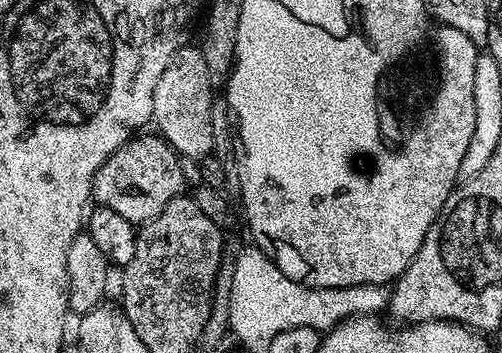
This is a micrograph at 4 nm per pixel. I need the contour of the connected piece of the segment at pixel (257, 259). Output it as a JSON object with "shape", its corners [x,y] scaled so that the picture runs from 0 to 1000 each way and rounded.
{"shape":[[[492,694],[492,708],[482,708],[468,737],[466,754],[458,765],[462,782],[462,816],[458,824],[466,833],[466,867],[524,867],[540,892],[546,890],[586,890],[592,878],[604,878],[602,901],[578,901],[566,907],[550,924],[552,941],[574,941],[574,929],[622,929],[647,941],[663,935],[685,907],[709,901],[715,895],[753,895],[775,870],[779,813],[769,805],[709,805],[693,816],[661,816],[659,822],[639,822],[627,810],[608,810],[590,793],[574,793],[558,759],[540,737],[526,711],[516,708],[512,697]]]}

